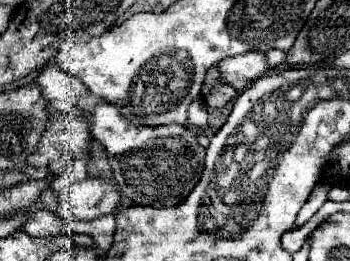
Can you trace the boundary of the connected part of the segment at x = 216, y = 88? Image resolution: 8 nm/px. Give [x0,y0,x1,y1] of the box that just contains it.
[201,68,237,108]

